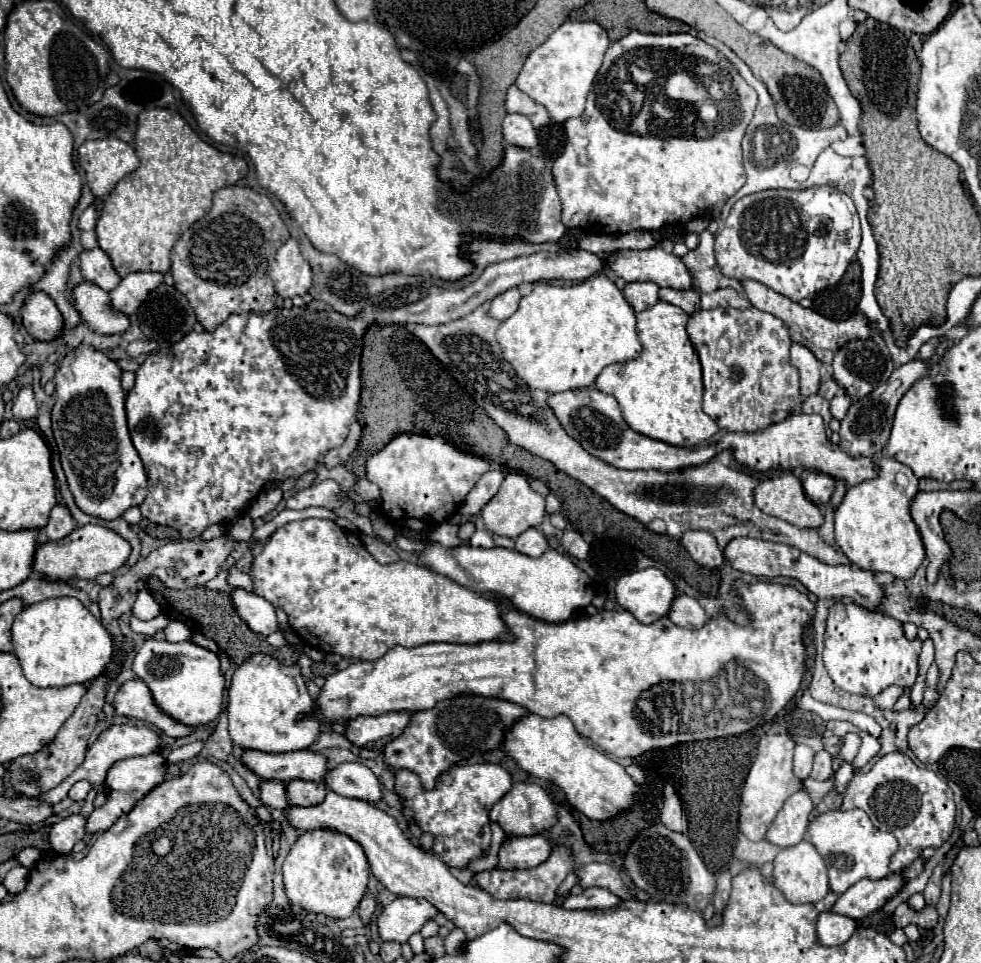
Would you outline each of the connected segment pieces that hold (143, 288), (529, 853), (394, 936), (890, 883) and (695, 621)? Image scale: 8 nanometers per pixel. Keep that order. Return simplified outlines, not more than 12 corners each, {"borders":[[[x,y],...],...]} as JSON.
{"borders":[[[130,273],[110,291],[116,311],[132,315],[162,273]],[[544,835],[510,837],[500,869],[530,869],[552,853]],[[396,897],[378,915],[382,941],[406,943],[438,909]],[[904,875],[862,879],[832,907],[864,919],[904,887]],[[674,597],[668,619],[678,627],[698,629],[708,615],[694,597]]]}

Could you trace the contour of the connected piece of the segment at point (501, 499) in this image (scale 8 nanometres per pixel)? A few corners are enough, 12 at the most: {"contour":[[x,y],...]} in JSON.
{"contour":[[508,473],[484,505],[488,531],[518,537],[544,519],[544,497]]}

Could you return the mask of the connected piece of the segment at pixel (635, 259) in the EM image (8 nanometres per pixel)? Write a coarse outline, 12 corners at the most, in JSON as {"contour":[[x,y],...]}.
{"contour":[[652,247],[616,251],[610,269],[624,281],[692,289],[680,257]]}

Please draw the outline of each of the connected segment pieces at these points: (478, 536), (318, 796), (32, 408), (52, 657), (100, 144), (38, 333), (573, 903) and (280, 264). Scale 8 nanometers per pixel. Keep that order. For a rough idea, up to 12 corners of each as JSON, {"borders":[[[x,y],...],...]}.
{"borders":[[[476,529],[470,545],[490,549],[494,541],[488,531]],[[290,781],[290,805],[312,807],[328,789],[316,781]],[[24,385],[14,399],[16,419],[34,419],[32,385]],[[76,597],[24,607],[12,645],[38,687],[90,683],[114,653]],[[116,137],[86,141],[78,163],[94,197],[108,195],[140,161]],[[44,291],[22,305],[22,325],[38,341],[62,333],[62,315]],[[588,887],[570,895],[564,909],[610,909],[622,899],[608,889]],[[296,239],[276,251],[268,275],[284,299],[308,293],[312,269]]]}

